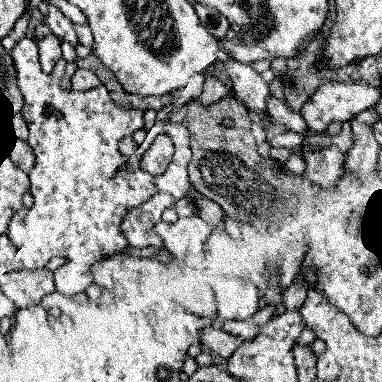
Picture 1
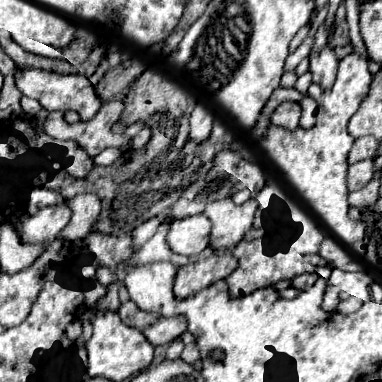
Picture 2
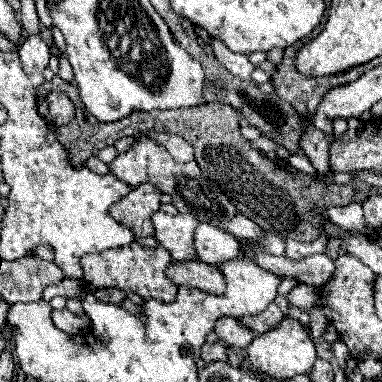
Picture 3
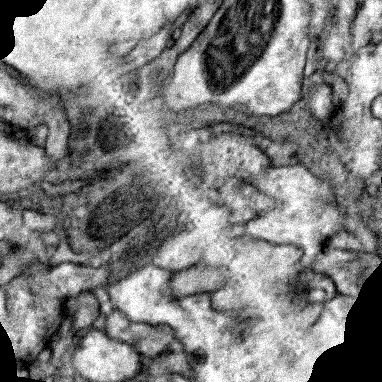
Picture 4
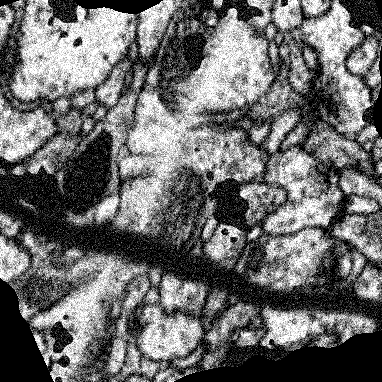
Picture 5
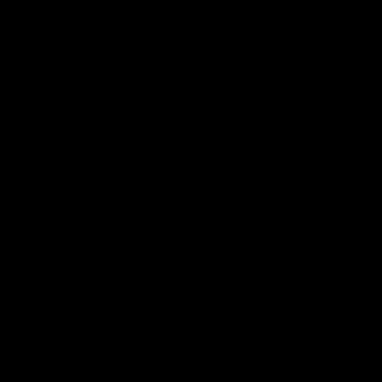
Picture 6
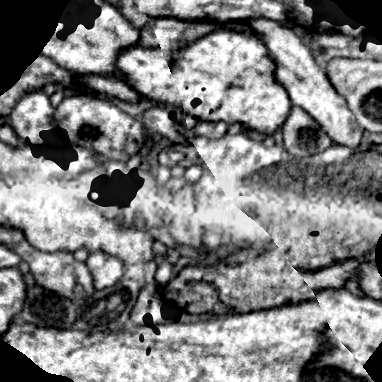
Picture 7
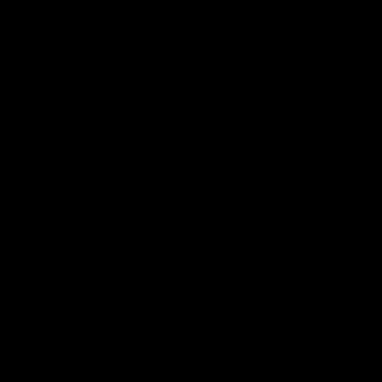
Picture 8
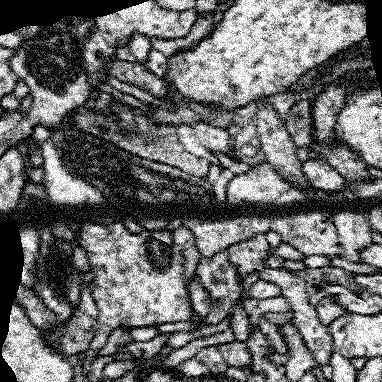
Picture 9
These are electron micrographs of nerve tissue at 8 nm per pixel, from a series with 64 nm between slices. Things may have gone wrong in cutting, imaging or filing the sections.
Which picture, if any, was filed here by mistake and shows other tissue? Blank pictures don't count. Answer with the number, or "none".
7

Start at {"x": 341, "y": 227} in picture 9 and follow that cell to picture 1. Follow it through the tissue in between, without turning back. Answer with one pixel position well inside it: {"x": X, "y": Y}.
{"x": 49, "y": 50}

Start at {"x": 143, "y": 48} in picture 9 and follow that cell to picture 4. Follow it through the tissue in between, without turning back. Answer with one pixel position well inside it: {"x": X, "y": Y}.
{"x": 60, "y": 168}

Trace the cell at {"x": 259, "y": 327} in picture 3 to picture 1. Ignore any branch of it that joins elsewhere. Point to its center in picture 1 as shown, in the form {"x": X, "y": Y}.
{"x": 247, "y": 329}

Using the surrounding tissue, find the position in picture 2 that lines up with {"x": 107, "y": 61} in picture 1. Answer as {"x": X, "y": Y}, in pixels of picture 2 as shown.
{"x": 264, "y": 90}

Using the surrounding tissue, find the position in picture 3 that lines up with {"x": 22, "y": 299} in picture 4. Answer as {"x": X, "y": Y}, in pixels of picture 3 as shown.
{"x": 363, "y": 292}

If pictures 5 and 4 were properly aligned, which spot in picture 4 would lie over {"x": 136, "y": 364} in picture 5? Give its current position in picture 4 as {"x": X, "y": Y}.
{"x": 70, "y": 375}

